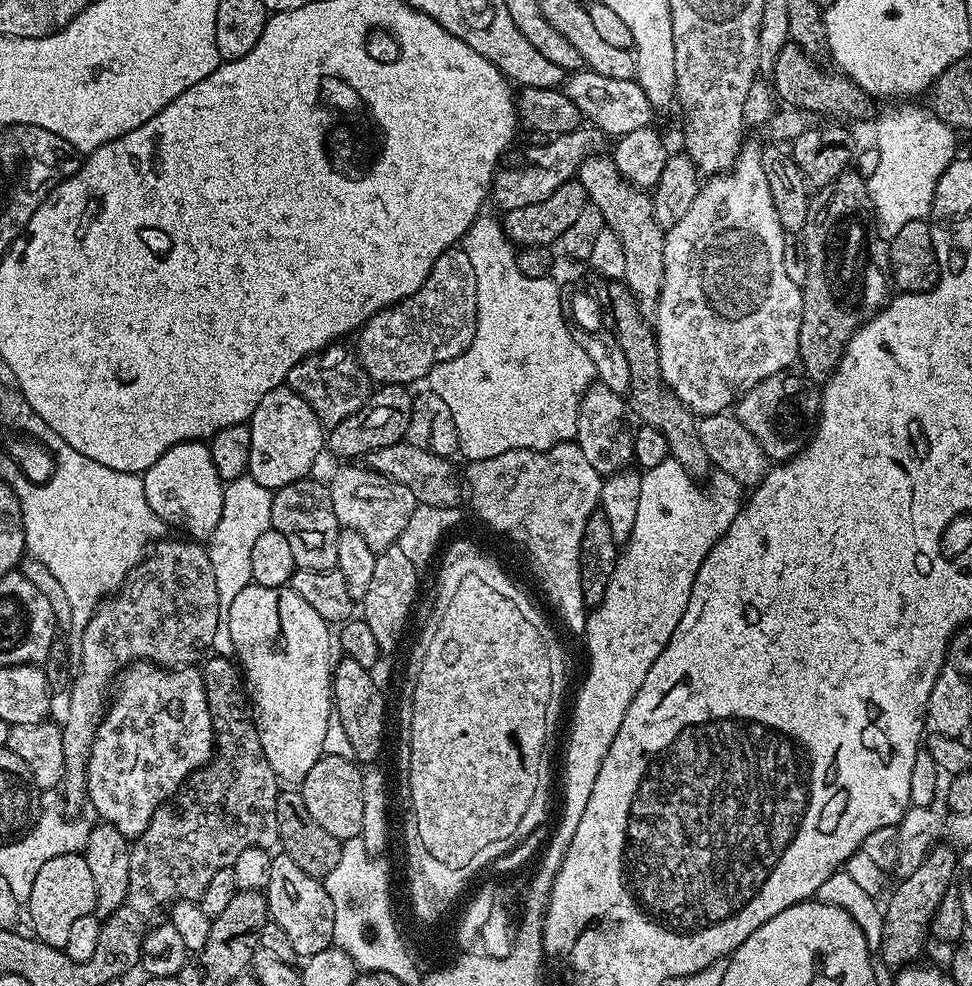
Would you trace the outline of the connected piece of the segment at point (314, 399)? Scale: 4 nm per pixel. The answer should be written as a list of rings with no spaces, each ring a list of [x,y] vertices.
[[[333,342],[319,355],[308,356],[301,364],[292,367],[286,381],[287,387],[310,402],[316,416],[325,426],[342,422],[350,414],[360,411],[369,399],[368,375],[361,368],[357,353],[342,345],[343,343]]]

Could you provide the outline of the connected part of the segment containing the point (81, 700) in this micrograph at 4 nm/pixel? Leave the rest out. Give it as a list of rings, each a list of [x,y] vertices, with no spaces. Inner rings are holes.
[[[161,539],[144,559],[137,563],[136,568],[130,570],[119,590],[101,603],[90,622],[79,633],[80,669],[72,680],[68,713],[65,714],[64,720],[62,719],[62,754],[66,757],[62,793],[64,792],[68,800],[85,799],[88,791],[88,759],[94,734],[104,719],[104,713],[110,703],[110,689],[118,673],[133,662],[158,662],[159,667],[169,670],[195,665],[196,655],[203,648],[210,647],[216,631],[219,628],[221,631],[222,613],[219,610],[214,568],[208,557],[209,549],[200,542],[168,539]]]

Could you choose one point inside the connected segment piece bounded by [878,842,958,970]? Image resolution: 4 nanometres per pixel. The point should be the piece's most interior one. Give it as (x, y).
(908, 916)

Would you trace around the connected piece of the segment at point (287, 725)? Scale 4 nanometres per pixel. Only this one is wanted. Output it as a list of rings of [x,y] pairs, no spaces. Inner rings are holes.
[[[250,583],[245,586],[244,590],[239,591],[235,595],[234,602],[230,605],[230,610],[226,614],[226,632],[228,628],[228,640],[232,643],[232,648],[236,651],[235,659],[238,661],[239,667],[242,669],[242,680],[252,691],[252,704],[256,707],[256,716],[254,712],[254,723],[256,725],[256,733],[260,735],[262,742],[262,750],[266,762],[270,762],[270,770],[274,770],[277,781],[286,783],[288,786],[299,785],[300,781],[306,778],[306,774],[310,774],[310,766],[314,766],[314,762],[318,762],[324,755],[324,743],[326,742],[326,726],[329,720],[334,716],[334,705],[332,702],[332,669],[334,667],[334,655],[332,656],[332,648],[334,652],[334,636],[328,633],[330,628],[329,621],[322,618],[322,614],[318,614],[318,610],[314,610],[314,606],[310,606],[310,602],[306,602],[306,598],[302,598],[295,592],[292,587],[270,586],[269,584]]]

